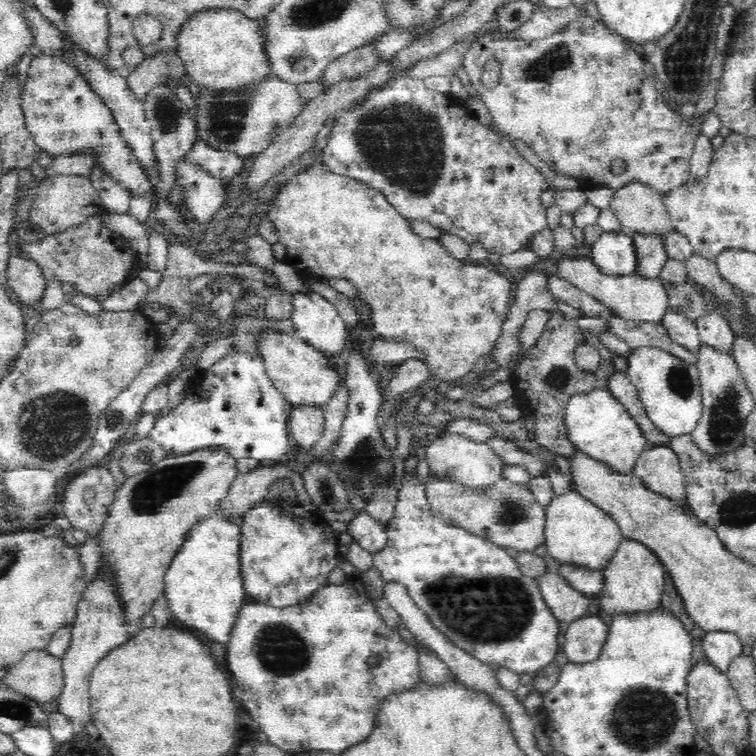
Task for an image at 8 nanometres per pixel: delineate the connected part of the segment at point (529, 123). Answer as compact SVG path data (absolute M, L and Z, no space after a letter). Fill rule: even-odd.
M582 16L579 22L573 25L573 28L564 31L548 38L540 40L520 40L520 39L504 39L500 42L490 42L490 40L476 41L468 48L462 56L462 65L465 69L472 87L475 88L481 96L481 100L487 106L493 126L497 131L503 133L508 138L520 138L526 142L532 150L540 157L542 162L546 162L554 172L572 176L583 186L601 186L613 188L616 190L622 184L632 181L640 181L650 186L658 193L665 193L672 190L674 187L682 186L682 183L690 181L691 178L691 156L695 147L697 138L702 135L702 124L704 124L704 115L692 114L690 118L682 114L682 110L672 108L674 104L668 104L666 98L658 92L654 81L648 79L642 69L644 58L640 50L622 35L613 32L601 20L593 19L592 17ZM490 56L493 56L498 61L500 72L498 72L498 84L488 88L482 83L482 72L484 72L484 64L488 62ZM615 158L622 158L626 161L625 171L619 175L614 175L610 168L610 162Z

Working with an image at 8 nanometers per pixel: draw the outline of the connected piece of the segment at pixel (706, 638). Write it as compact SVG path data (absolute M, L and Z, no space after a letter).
M726 631L708 632L701 638L704 656L714 663L723 675L726 674L730 662L742 655L743 646L737 634Z

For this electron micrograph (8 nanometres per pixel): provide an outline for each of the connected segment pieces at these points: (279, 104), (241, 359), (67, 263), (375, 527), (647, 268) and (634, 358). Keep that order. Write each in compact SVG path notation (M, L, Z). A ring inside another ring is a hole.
M270 71L262 76L256 75L250 82L220 91L189 83L194 100L192 112L196 121L197 140L214 150L230 151L242 160L256 158L268 149L284 128L293 125L310 102L300 96L298 82L278 78Z
M232 351L224 354L210 368L200 372L200 388L208 398L186 398L174 408L156 416L155 425L149 435L164 447L170 457L177 457L200 449L222 449L231 459L250 457L256 460L284 460L292 438L289 432L289 416L293 404L273 386L262 357L252 351Z
M102 207L97 210L97 215L80 229L48 235L36 243L28 243L26 250L30 252L30 258L40 266L46 280L68 281L85 294L97 294L95 298L101 301L111 295L106 288L124 281L132 262L136 260L132 246L101 226L98 215Z
M352 508L354 518L346 523L346 538L351 537L354 543L368 551L378 550L387 540L386 529L366 510Z
M633 232L631 234L634 240L634 247L638 252L637 274L657 278L667 257L664 236L658 235L658 233Z
M640 346L631 348L624 373L630 384L635 386L650 420L662 432L672 437L691 434L703 410L701 382L696 365L689 365L660 347Z

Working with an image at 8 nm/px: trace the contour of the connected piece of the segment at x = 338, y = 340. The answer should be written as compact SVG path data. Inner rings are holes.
M310 288L309 292L300 290L300 292L290 293L290 306L290 320L294 323L295 333L300 338L310 342L312 347L326 355L340 354L344 351L349 336L346 333L346 324L330 300Z

